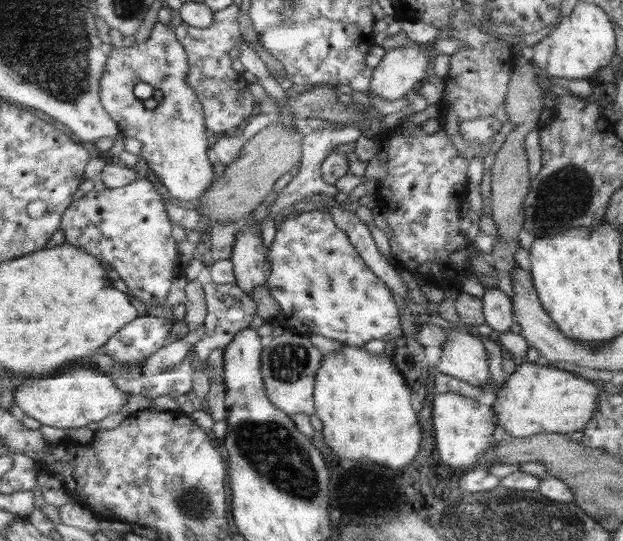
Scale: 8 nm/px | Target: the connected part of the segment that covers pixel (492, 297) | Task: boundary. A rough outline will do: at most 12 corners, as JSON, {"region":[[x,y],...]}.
{"region":[[484,289],[484,323],[491,337],[512,325],[512,302],[500,289]]}

